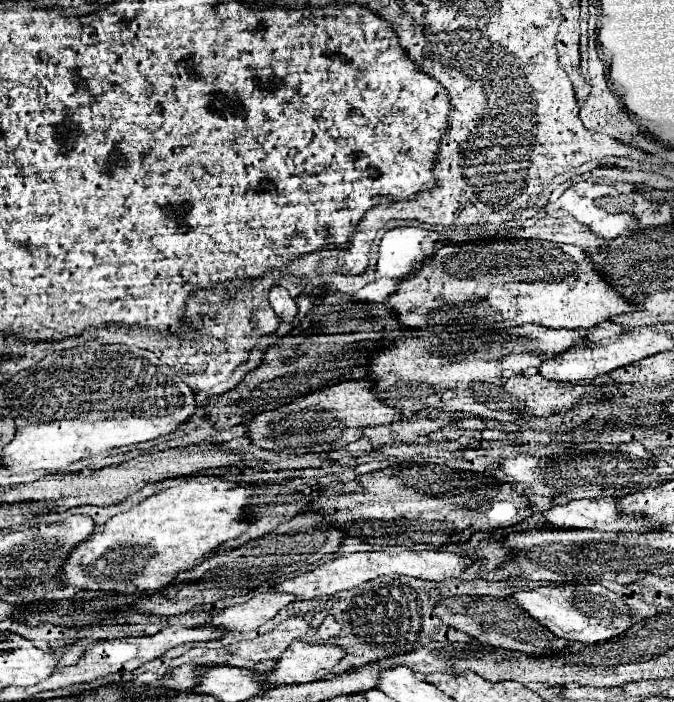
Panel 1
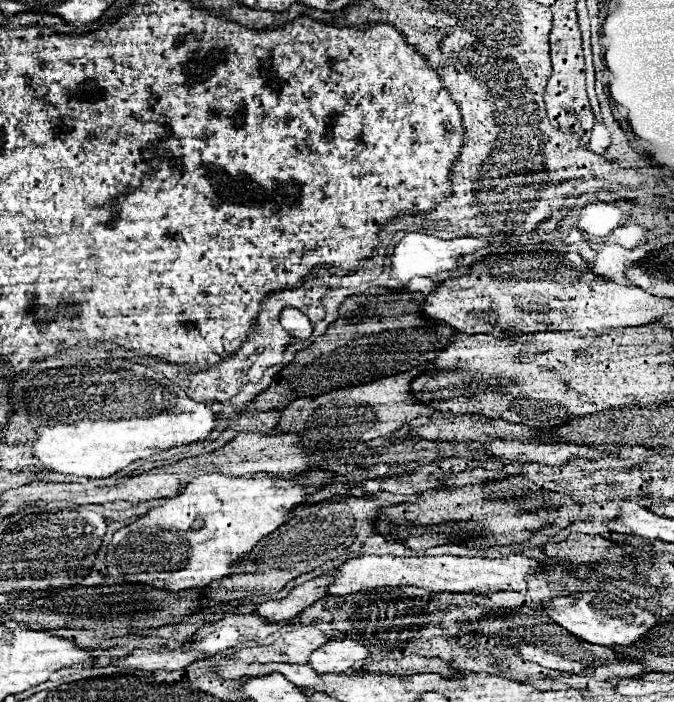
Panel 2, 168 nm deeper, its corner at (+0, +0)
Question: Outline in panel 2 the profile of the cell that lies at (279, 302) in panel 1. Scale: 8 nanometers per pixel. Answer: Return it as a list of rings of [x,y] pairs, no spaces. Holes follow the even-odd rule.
[[[293,307],[281,313],[281,325],[295,339],[309,339],[313,333],[311,321],[299,309],[293,309]]]

